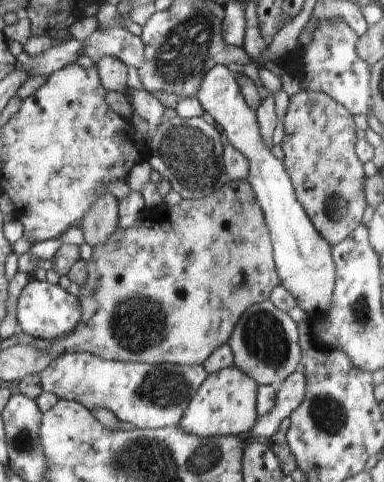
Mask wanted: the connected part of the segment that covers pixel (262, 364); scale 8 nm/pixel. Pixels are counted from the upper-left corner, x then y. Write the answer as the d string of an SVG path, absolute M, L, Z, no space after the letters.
M270 300L252 304L239 317L233 332L226 342L234 354L234 365L250 376L258 385L272 386L276 390L280 384L301 368L302 350L298 342L298 326L289 314L281 312Z

